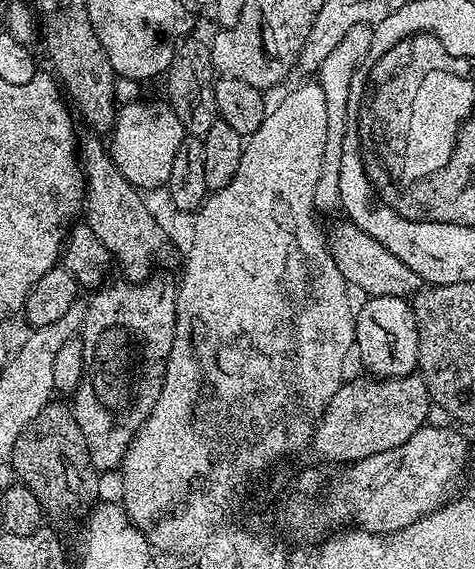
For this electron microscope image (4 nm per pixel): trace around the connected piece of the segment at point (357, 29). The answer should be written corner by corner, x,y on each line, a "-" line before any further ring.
354,24
346,36
334,47
334,52
322,60
318,71
318,81
322,88
322,96
326,96
326,120
328,121
328,135
326,136
326,156
322,164
322,176
318,176
318,188
314,188
314,204
317,208
323,207
323,202
328,201
334,208
340,206
340,189
338,188
338,176
342,172
342,140
346,136
348,127
348,105
350,104
350,84
358,72
358,68
366,60
366,52
370,52
370,40
372,39
373,27
366,24

